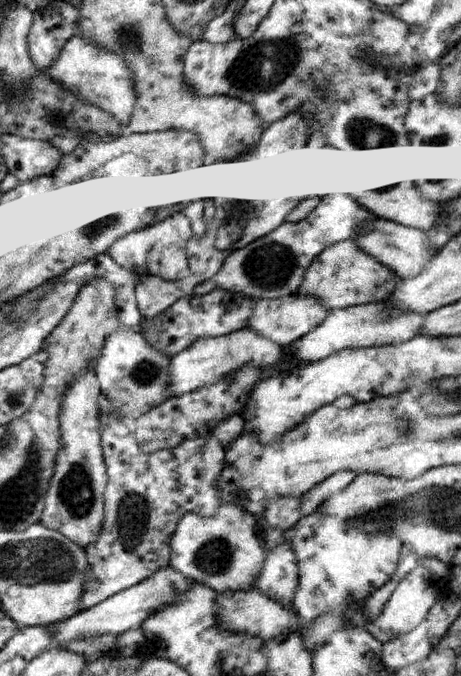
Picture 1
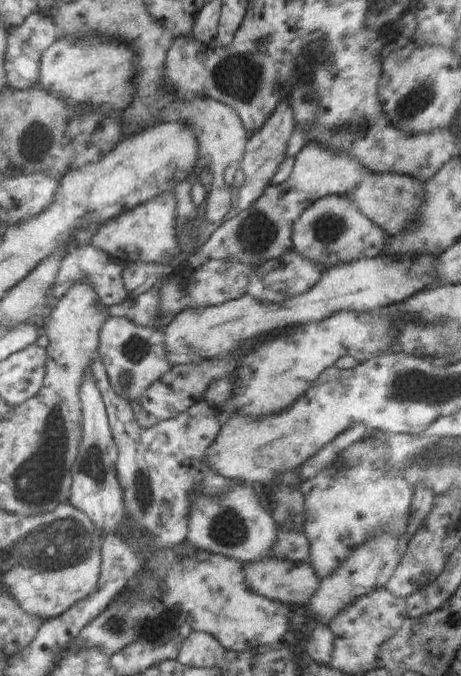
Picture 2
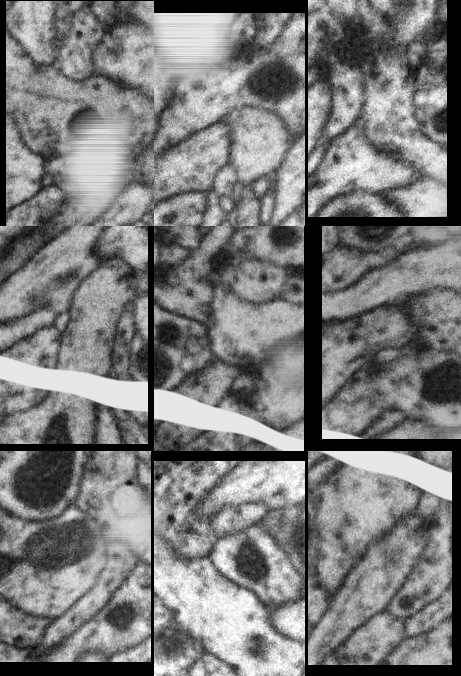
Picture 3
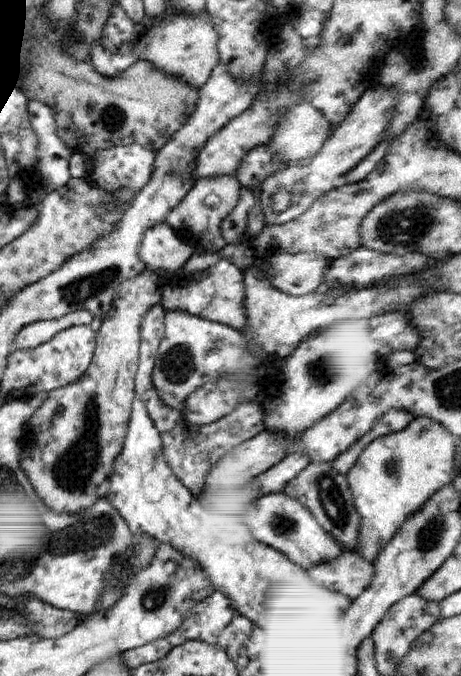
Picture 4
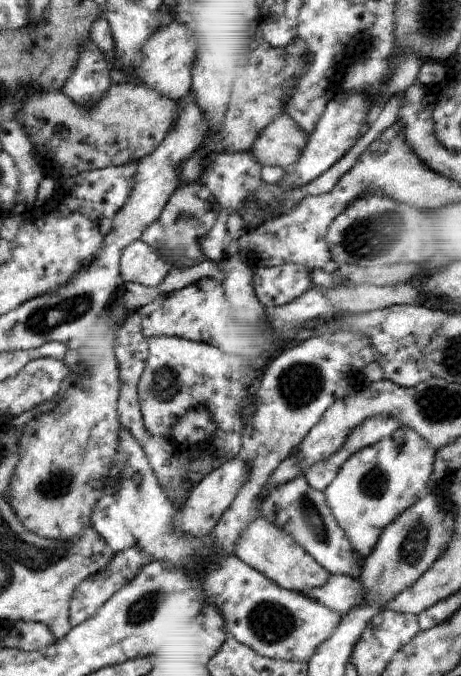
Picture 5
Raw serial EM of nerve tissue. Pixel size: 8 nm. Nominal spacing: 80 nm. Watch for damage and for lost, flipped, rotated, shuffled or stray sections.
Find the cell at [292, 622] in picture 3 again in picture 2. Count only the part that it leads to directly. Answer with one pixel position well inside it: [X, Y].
[295, 584]

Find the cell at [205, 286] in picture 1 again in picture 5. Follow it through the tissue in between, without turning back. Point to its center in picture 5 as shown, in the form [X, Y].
[388, 167]

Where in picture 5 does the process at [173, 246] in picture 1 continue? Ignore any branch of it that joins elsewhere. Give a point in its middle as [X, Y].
[188, 217]

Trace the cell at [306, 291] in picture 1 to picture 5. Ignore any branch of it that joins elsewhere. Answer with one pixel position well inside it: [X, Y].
[373, 231]

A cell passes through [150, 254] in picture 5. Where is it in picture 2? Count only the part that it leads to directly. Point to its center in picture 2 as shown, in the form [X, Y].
[87, 265]

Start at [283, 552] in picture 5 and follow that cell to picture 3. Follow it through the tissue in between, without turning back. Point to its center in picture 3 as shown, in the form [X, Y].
[254, 560]

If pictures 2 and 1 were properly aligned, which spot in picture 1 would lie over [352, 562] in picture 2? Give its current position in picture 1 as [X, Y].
[338, 603]

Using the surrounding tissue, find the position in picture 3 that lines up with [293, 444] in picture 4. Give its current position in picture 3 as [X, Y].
[265, 480]

